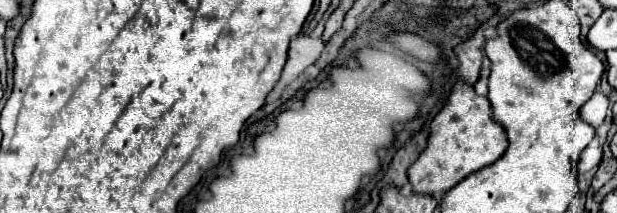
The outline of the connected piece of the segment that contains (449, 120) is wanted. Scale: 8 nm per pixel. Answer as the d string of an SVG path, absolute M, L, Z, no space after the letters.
M462 82L454 86L448 104L432 120L430 130L426 150L408 168L408 180L416 194L434 196L438 192L448 192L468 174L494 164L508 148L502 126L492 120L490 102L484 96L478 96L472 86Z

